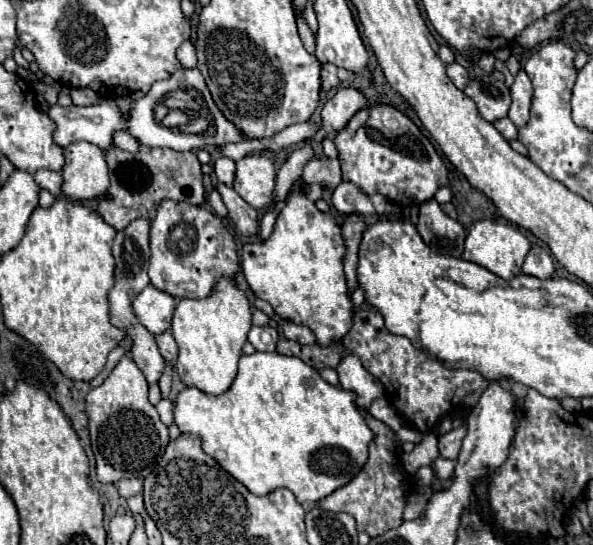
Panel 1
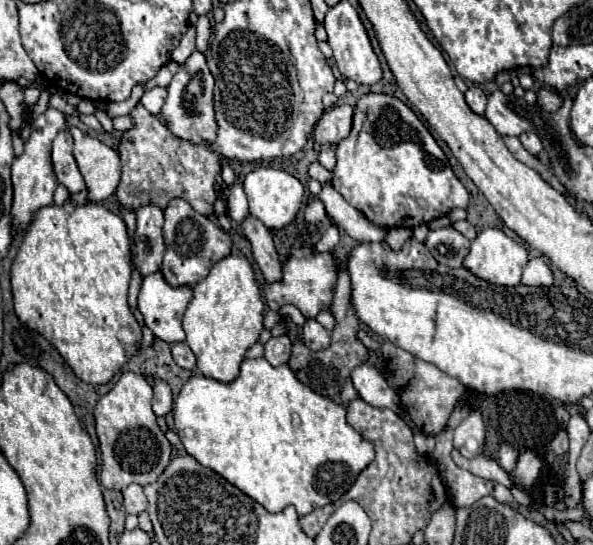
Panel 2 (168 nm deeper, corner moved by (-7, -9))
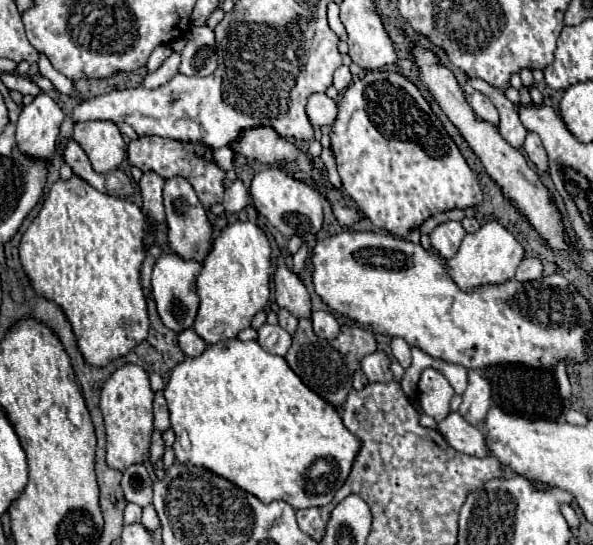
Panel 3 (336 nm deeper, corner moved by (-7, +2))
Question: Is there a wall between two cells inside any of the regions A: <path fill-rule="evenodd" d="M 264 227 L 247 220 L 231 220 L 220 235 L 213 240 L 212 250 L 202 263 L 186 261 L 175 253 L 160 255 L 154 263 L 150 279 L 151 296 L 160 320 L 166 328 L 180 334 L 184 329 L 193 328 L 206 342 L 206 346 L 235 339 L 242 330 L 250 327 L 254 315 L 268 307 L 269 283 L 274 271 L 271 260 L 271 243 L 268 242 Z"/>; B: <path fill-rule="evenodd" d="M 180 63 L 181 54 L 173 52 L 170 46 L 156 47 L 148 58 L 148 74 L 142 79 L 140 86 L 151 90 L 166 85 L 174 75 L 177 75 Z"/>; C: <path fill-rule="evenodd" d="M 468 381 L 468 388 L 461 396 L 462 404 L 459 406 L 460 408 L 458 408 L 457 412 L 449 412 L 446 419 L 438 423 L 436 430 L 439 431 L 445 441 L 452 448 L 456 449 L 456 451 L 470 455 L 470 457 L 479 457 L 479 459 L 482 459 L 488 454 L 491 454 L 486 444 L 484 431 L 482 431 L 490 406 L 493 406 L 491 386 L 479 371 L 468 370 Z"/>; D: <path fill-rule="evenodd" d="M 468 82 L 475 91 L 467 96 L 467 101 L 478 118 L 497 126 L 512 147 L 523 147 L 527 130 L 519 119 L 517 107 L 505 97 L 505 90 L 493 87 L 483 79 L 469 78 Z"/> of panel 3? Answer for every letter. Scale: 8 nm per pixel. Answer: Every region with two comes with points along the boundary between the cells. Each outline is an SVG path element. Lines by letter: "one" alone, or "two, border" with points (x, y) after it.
A: two, border (201, 263), (201, 268), (195, 281), (198, 306), (192, 323), (193, 327)
B: two, border (173, 52), (156, 70), (148, 73)
C: two, border (456, 412), (470, 424), (481, 429)
D: two, border (475, 91), (479, 90), (493, 104), (498, 114), (497, 126)

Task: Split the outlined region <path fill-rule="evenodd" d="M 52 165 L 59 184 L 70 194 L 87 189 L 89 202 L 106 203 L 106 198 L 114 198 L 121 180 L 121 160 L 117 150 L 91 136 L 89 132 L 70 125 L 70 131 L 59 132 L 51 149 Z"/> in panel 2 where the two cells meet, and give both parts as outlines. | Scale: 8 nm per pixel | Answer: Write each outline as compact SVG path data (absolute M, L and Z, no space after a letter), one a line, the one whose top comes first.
M70 125L70 135L74 139L73 155L76 159L78 169L84 177L87 191L89 192L89 202L106 203L106 198L114 198L116 190L121 180L121 160L117 150L104 144L91 136L89 132L80 130L76 126Z
M69 131L59 132L52 143L51 159L56 179L70 194L87 189L73 155L74 139Z

